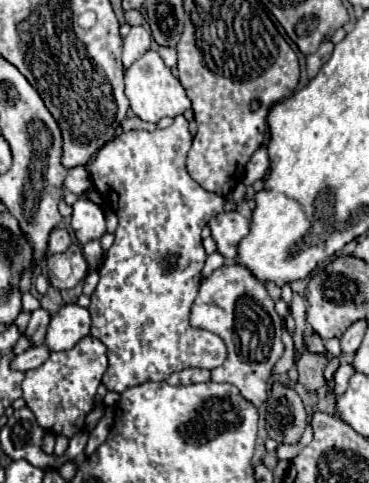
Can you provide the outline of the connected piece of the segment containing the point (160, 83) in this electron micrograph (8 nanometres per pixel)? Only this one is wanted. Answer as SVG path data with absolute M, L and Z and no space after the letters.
M149 49L143 57L139 57L127 71L125 71L125 95L131 103L133 113L149 123L157 123L163 117L177 117L185 109L191 107L191 101L185 95L185 89L181 87L179 79L173 77L171 69L165 67L163 59L157 51Z

